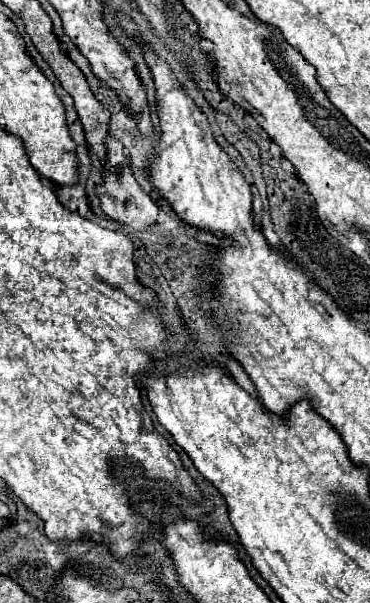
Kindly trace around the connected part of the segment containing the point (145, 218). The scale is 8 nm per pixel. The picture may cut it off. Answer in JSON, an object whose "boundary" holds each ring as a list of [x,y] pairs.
{"boundary":[[[110,135],[106,137],[106,143],[108,143],[108,161],[104,165],[106,167],[106,177],[102,179],[102,185],[96,189],[96,193],[100,197],[100,203],[102,203],[102,211],[112,221],[116,221],[120,225],[126,225],[126,227],[132,227],[134,231],[144,231],[148,227],[154,227],[156,219],[158,219],[158,213],[160,213],[160,207],[136,183],[136,179],[132,175],[132,169],[130,169],[130,161],[124,155],[122,143],[116,141]]]}

